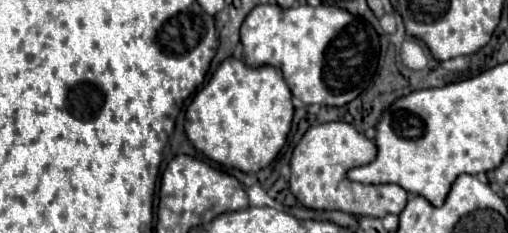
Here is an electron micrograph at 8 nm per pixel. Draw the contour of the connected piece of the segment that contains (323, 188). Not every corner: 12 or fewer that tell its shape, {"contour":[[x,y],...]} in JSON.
{"contour":[[350,123],[312,125],[290,159],[290,191],[308,209],[398,215],[399,185],[360,185],[374,157]]}

